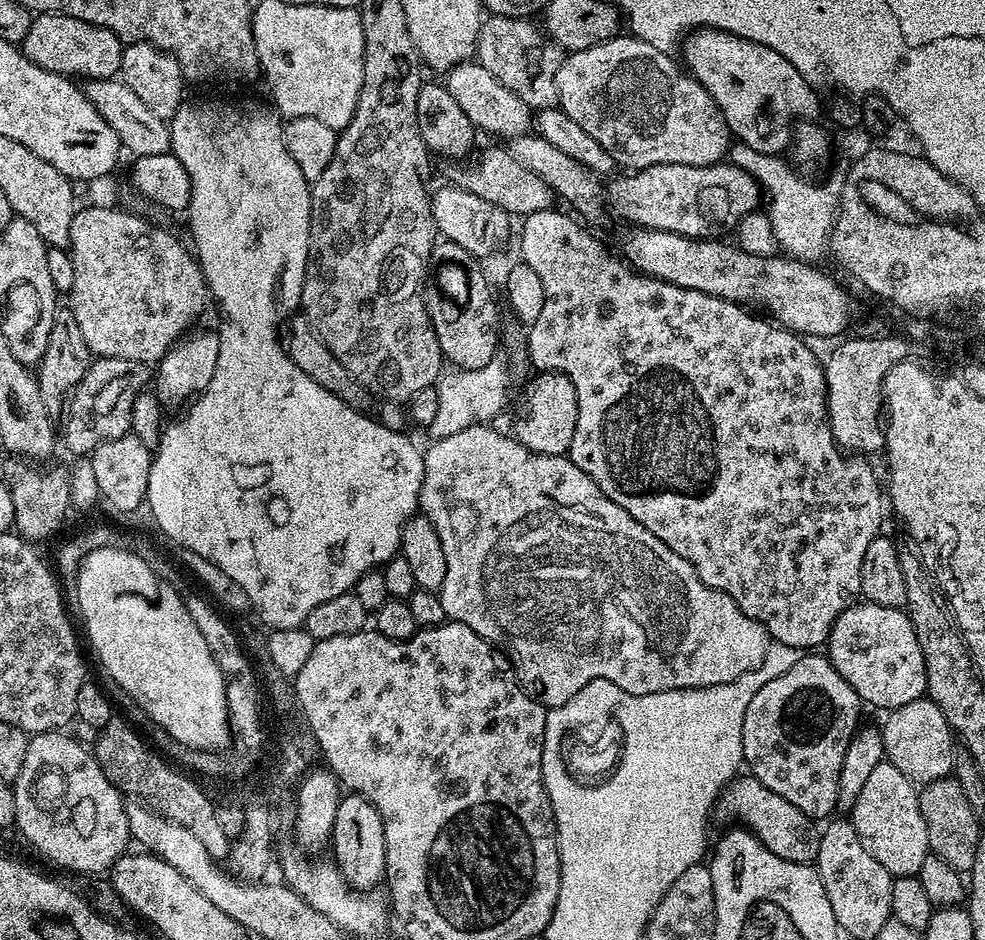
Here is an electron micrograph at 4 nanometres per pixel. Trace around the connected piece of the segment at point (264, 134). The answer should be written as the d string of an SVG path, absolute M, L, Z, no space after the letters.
M185 102L174 113L168 126L172 143L170 151L178 158L178 162L182 162L182 166L186 166L186 174L190 174L192 193L186 209L188 228L192 231L190 244L200 262L211 299L214 304L216 300L217 306L220 307L220 345L210 386L206 386L206 390L187 405L188 413L181 420L176 420L173 424L171 421L161 434L160 445L154 450L150 466L146 508L152 511L157 526L174 543L181 544L184 552L193 552L206 558L206 562L214 562L218 570L222 570L229 578L234 578L234 582L238 582L238 586L246 590L251 611L256 611L261 622L269 624L267 627L275 630L301 627L310 610L314 610L314 606L322 606L322 602L330 602L330 598L338 598L338 594L353 591L358 578L379 569L399 553L400 530L410 517L417 515L420 507L424 452L416 449L415 442L408 434L387 429L378 419L350 407L346 402L342 402L342 398L330 394L330 390L318 386L318 382L314 382L310 374L298 370L298 366L288 356L288 349L282 339L282 325L293 315L292 311L300 308L304 273L308 270L312 189L302 170L298 170L298 162L290 158L290 150L286 150L285 121L275 107L265 104Z

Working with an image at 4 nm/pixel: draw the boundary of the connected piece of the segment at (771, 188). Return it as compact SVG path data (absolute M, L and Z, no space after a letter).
M740 141L729 147L728 156L731 163L746 170L761 184L767 204L769 202L766 213L781 251L792 259L815 264L824 256L827 257L847 173L843 169L836 170L821 183L814 182L796 172L798 170L790 162L791 167L782 160L781 155L764 154Z

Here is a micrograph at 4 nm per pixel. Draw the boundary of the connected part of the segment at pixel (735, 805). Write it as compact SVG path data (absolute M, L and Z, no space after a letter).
M740 774L732 779L725 786L724 791L720 793L720 799L716 801L714 812L717 817L720 815L724 820L732 820L728 822L735 822L754 833L768 849L774 854L778 854L778 858L786 858L786 862L794 862L795 864L815 865L818 858L821 829L810 817L802 814L802 810L798 810L798 806L790 806L790 802L786 802L786 798L774 794L774 790L766 790L766 786L762 786L762 782L755 780L752 775Z

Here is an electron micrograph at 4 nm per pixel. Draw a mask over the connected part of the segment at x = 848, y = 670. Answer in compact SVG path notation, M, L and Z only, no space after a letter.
M867 602L853 603L834 622L826 655L865 705L891 710L906 706L906 702L925 699L926 662L907 611Z

